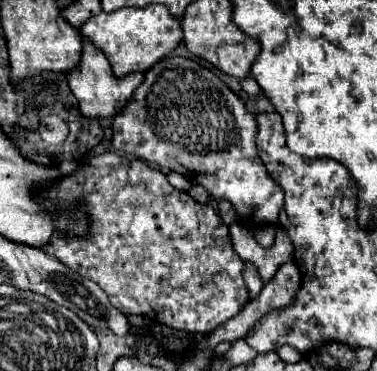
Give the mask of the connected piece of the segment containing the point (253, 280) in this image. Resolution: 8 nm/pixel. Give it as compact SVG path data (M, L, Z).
M246 263L246 265L244 265L244 271L242 274L246 287L250 293L250 300L252 300L261 292L264 283L256 269L256 266L252 265L252 263Z

